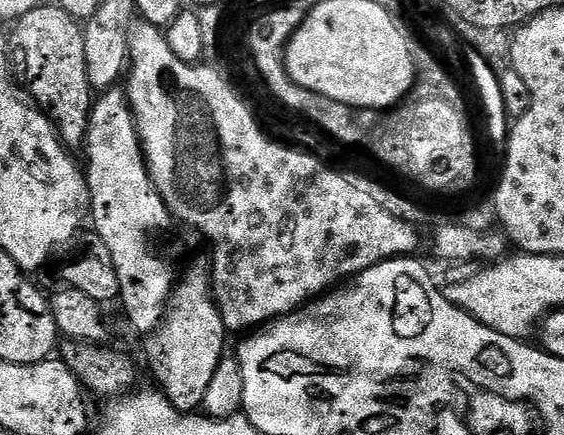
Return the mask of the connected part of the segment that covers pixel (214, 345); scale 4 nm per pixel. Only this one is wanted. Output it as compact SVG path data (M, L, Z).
M114 86L102 91L96 97L93 109L89 111L89 129L85 135L83 153L85 152L84 163L87 165L85 180L89 184L89 211L91 213L91 228L95 231L96 239L103 241L107 250L111 250L111 258L115 258L115 270L119 270L119 286L121 294L119 304L125 307L125 312L129 315L129 320L133 323L135 331L141 335L141 344L145 347L145 360L149 363L149 368L153 371L153 376L157 379L156 387L167 397L180 412L193 414L204 405L207 398L207 386L211 383L211 378L215 378L215 370L219 370L219 362L226 355L225 336L227 329L221 311L217 308L217 302L213 299L213 270L211 260L208 255L196 252L189 244L184 244L179 237L173 233L175 221L169 212L169 207L163 202L163 198L155 190L155 186L149 177L149 168L145 164L145 153L141 151L141 139L137 133L137 124L133 121L133 112L129 108L129 97L124 91L120 92L120 87Z

